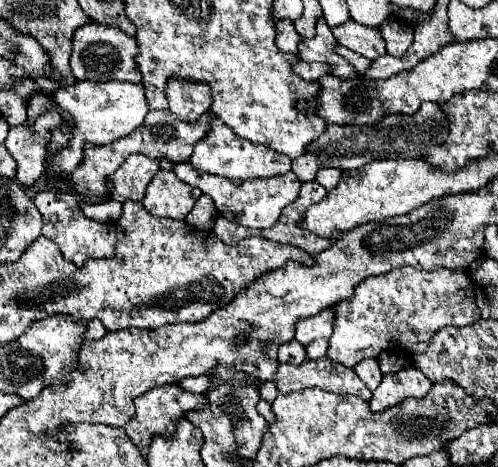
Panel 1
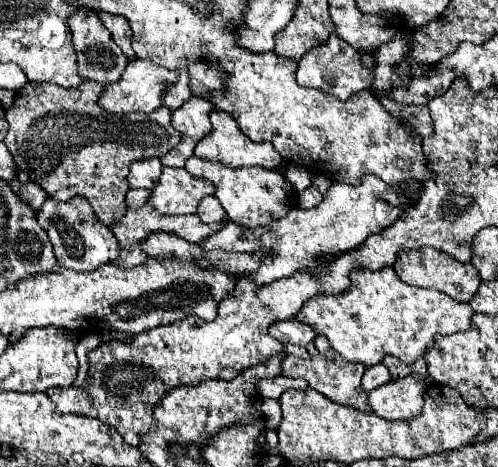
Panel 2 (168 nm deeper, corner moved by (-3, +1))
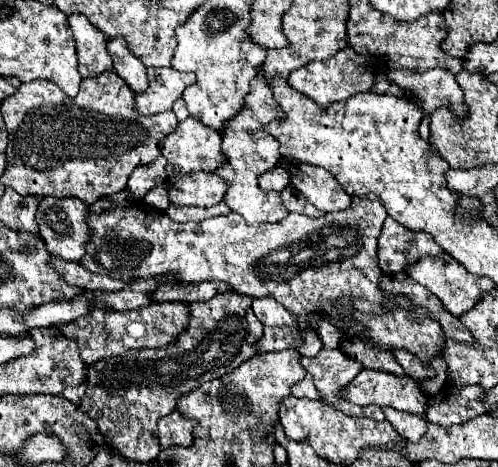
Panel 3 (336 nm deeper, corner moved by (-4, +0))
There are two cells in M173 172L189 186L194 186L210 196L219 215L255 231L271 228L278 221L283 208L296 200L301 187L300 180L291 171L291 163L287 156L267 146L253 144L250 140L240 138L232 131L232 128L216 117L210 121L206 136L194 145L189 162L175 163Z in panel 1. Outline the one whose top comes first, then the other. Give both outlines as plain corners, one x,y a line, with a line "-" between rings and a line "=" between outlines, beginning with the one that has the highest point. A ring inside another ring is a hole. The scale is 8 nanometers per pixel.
216,117
210,121
206,136
203,136
202,140
194,145
189,161
192,167
200,172
207,172
232,180
271,178
291,171
291,163
287,156
279,154
267,146
253,144
250,140
240,138
232,131
232,128
226,126
221,119
=
189,161
175,163
173,172
189,186
194,186
194,188
198,188
204,194
210,196
219,215
235,224
255,229
255,231
271,228
278,221
283,208
296,200
301,187
300,180
296,178
292,171
271,178
232,180
223,176
200,172
198,169
194,169

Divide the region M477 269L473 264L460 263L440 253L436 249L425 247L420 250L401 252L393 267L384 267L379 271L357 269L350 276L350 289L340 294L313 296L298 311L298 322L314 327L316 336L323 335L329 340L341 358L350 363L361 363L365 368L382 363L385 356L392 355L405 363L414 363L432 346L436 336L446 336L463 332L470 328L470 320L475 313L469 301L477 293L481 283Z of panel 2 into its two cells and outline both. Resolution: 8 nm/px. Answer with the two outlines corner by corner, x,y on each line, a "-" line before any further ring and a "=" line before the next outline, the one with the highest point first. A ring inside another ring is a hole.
429,247
401,252
393,267
399,278
408,285
441,291
461,303
469,303
473,299
482,281
477,269
470,262
460,263
446,253
440,253
=
384,267
379,271
357,269
350,276
350,289
340,294
313,296
298,311
298,322
314,327
316,336
323,335
329,340
341,358
350,363
361,363
365,368
382,363
385,356
392,355
405,363
414,363
432,346
436,336
446,336
463,332
470,328
470,320
475,311
469,303
461,303
441,291
408,285
399,278
394,267

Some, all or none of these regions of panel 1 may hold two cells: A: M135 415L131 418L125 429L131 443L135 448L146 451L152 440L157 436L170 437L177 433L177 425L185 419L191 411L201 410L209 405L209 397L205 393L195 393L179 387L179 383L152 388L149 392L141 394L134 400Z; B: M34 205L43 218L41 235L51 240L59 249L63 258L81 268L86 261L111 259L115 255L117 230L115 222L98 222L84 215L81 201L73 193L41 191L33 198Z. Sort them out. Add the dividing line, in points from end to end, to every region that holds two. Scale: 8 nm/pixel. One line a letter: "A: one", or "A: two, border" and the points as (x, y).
A: one
B: one

